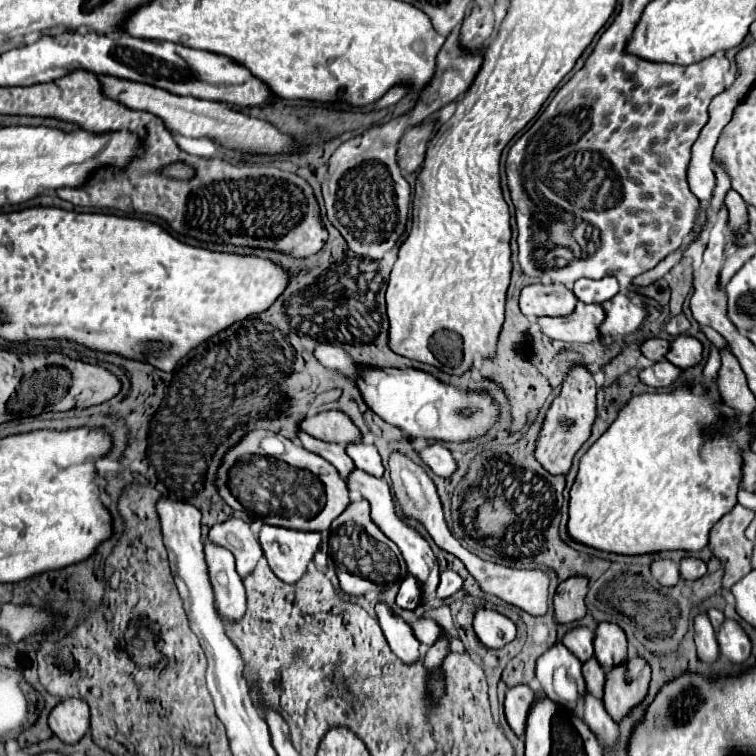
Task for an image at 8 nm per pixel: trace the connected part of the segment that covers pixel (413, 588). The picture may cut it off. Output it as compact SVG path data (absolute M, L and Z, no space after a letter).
M408 575L402 585L400 585L400 591L398 591L398 597L396 597L396 603L402 607L402 609L416 609L422 599L420 599L420 581L412 575Z

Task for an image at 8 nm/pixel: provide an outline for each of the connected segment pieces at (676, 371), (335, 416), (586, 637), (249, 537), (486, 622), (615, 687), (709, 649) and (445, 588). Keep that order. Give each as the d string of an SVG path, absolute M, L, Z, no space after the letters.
M662 359L652 367L640 371L640 379L650 387L670 387L680 377L680 373L682 373L680 367L674 367L670 361Z
M322 411L314 417L304 417L300 429L322 441L334 441L340 445L354 443L360 437L358 427L342 411Z
M576 627L564 635L562 643L564 643L564 647L568 647L568 651L572 651L584 663L584 661L592 659L592 655L594 655L592 639L594 639L594 635L586 627Z
M228 519L224 523L216 523L210 533L210 541L226 547L236 559L236 571L244 577L250 575L262 557L262 547L256 535L250 531L250 525L242 519Z
M490 609L476 611L474 631L478 639L490 649L500 649L516 637L516 625L508 617Z
M630 651L628 663L614 667L606 675L604 685L604 707L608 715L620 723L636 705L640 705L648 693L650 667L644 659Z
M700 613L694 619L694 641L696 641L696 653L698 659L704 663L714 663L718 659L718 643L714 627L710 625L706 613Z
M442 571L442 573L440 573L440 585L438 585L436 593L438 593L440 599L448 599L448 597L452 597L452 595L456 595L456 593L460 591L462 583L464 583L464 581L462 581L462 577L460 577L458 573Z

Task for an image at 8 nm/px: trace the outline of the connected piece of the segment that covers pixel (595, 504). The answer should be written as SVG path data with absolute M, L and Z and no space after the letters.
M688 385L678 387L674 393L646 393L632 397L610 429L580 459L580 471L570 489L568 537L586 547L616 555L704 549L714 523L736 505L736 493L742 479L738 451L748 451L748 439L754 435L754 427L742 427L732 439L704 437L702 427L716 423L720 409L722 403L718 397L708 393L694 395Z

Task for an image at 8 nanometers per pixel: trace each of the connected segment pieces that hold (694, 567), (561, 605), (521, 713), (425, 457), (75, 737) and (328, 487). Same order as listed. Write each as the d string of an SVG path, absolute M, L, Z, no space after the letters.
M684 559L680 563L680 575L686 581L694 581L700 579L702 575L706 575L706 563L700 559Z
M570 577L558 585L556 595L552 599L556 623L566 625L566 623L578 621L586 615L586 605L584 605L586 591L588 591L586 577Z
M528 685L512 687L512 689L508 689L508 693L506 693L506 703L504 703L506 719L508 719L508 725L512 727L512 731L514 731L520 739L524 739L526 717L528 717L530 707L534 705L534 701L536 701L536 693L534 693Z
M430 441L428 447L418 451L418 455L434 471L434 475L450 477L456 469L456 461L454 461L452 453L444 445L440 445L438 441Z
M64 699L48 715L48 725L52 733L64 743L78 743L90 723L88 705L82 699Z
M248 431L246 437L226 451L226 455L234 455L230 457L232 467L226 481L230 493L264 525L278 525L298 531L326 531L350 503L346 481L326 459L290 441L286 457L262 455L258 449L264 435L266 433L262 431Z

